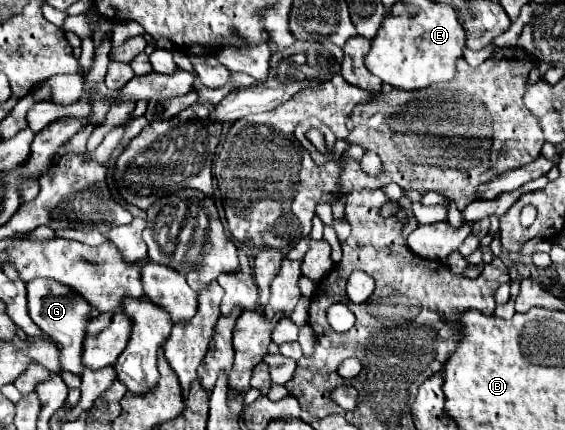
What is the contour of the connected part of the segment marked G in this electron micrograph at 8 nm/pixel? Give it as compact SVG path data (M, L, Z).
M51 278L45 280L33 280L27 284L27 302L29 302L29 316L31 320L45 332L49 334L57 346L61 348L61 366L63 370L69 370L73 374L81 374L83 364L81 364L81 350L83 350L83 340L85 340L85 330L89 326L91 312L89 302L81 298L75 290L69 290L69 286L61 286L61 282L53 282Z

